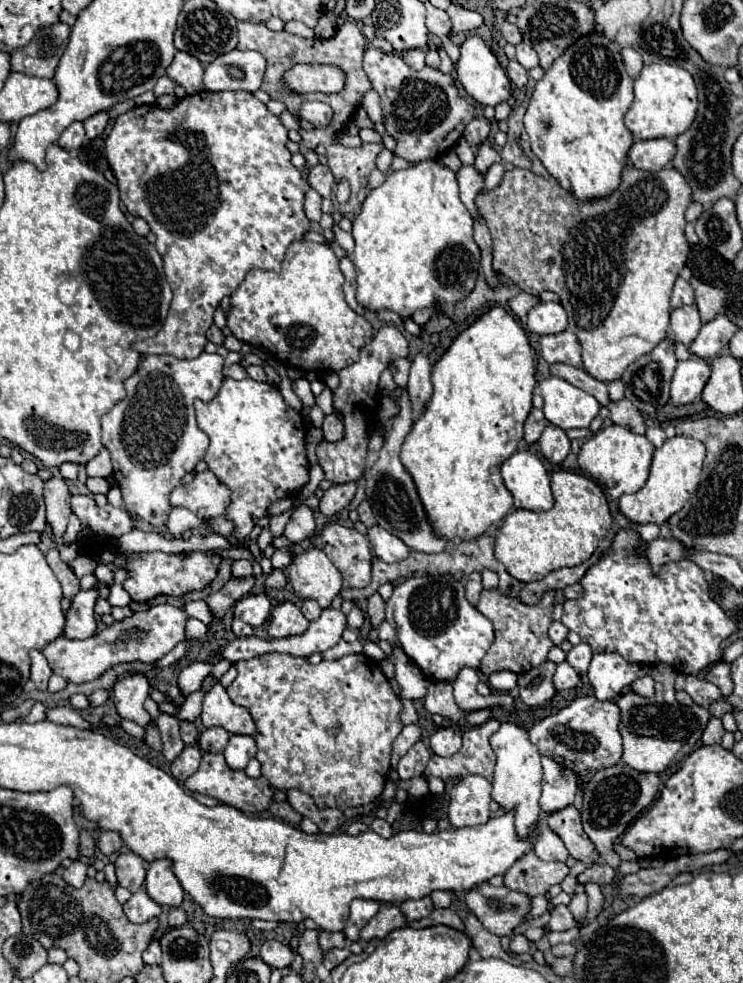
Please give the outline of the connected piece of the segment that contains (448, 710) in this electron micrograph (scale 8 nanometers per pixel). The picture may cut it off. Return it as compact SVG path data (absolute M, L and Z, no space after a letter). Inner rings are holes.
M430 682L428 694L424 698L424 708L430 714L442 714L444 718L452 718L454 722L462 722L468 726L478 726L486 718L490 718L490 710L478 710L478 712L460 710L454 704L450 682Z

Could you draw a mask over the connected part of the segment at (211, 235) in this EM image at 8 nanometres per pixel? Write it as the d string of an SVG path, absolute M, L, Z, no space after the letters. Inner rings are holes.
M198 92L192 96L184 96L170 110L164 110L156 104L136 106L130 112L116 118L114 128L106 138L106 158L108 158L108 164L118 180L120 200L126 204L126 208L130 210L132 216L144 218L148 222L150 230L156 234L156 250L164 260L166 280L174 292L174 298L170 302L170 312L168 312L168 318L164 322L162 330L154 338L134 344L136 352L140 352L142 356L144 354L170 354L176 358L194 358L200 352L204 352L204 346L208 342L204 334L212 326L212 316L214 316L214 310L220 304L220 300L224 296L230 296L240 286L240 282L244 280L244 276L250 270L254 270L254 268L278 270L290 242L302 240L302 234L306 230L310 230L310 220L304 214L304 194L308 192L310 186L302 178L302 172L296 166L292 166L286 142L288 142L288 130L282 126L280 118L270 114L266 110L266 106L260 100L256 100L254 94L250 94L250 92Z

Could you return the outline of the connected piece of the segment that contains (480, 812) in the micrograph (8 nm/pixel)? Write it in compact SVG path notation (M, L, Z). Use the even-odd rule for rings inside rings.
M464 776L450 790L448 818L454 828L486 824L492 784L484 776Z

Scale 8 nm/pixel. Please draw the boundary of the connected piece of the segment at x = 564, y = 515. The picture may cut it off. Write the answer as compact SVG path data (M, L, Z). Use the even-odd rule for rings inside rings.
M558 470L552 474L552 492L556 500L552 510L514 510L498 528L496 558L504 564L506 572L520 582L542 580L554 570L586 562L612 526L608 502L602 490L590 478Z

